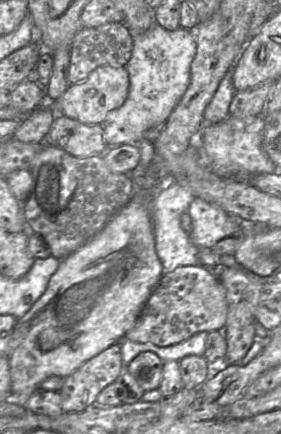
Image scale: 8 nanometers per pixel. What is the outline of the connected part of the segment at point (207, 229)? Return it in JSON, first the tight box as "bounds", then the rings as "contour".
{"bounds":[187,197,244,248],"contour":[[[193,197],[187,214],[191,218],[191,242],[197,248],[210,247],[229,236],[240,236],[244,224],[219,206],[201,198]]]}

